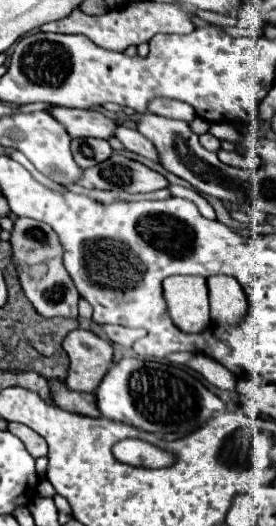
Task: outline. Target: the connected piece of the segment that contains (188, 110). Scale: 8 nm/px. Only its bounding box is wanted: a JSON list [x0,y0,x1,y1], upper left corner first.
[148,98,194,122]

